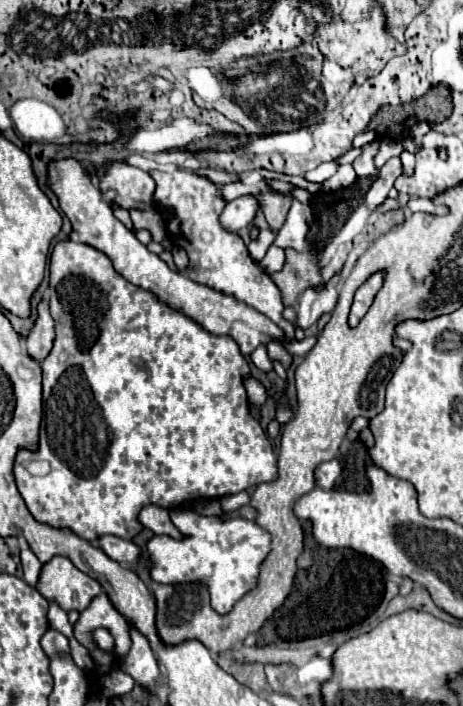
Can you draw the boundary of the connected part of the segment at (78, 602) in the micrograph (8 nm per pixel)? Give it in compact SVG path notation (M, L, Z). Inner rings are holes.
M54 557L42 565L36 589L46 601L54 601L64 611L84 611L92 597L100 595L100 583L82 573L70 559Z

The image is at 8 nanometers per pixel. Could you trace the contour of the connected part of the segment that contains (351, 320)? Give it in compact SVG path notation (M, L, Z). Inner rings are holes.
M376 271L366 279L364 285L360 285L360 289L354 295L350 315L348 315L348 325L350 327L356 327L362 321L362 317L368 313L368 309L370 309L372 301L376 299L376 293L380 291L382 283L384 283L384 271Z

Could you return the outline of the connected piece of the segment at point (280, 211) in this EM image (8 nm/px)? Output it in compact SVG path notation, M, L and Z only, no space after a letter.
M258 193L258 199L260 199L260 207L266 215L270 229L278 231L286 221L291 205L290 199L280 193Z

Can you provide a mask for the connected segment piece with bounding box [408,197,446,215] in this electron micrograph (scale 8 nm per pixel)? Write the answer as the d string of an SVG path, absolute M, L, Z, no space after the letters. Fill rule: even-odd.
M412 197L410 201L408 201L408 205L410 205L410 211L432 211L432 213L446 213L446 209L444 207L436 207L436 205L432 205L432 201L430 199L420 199L420 197Z

